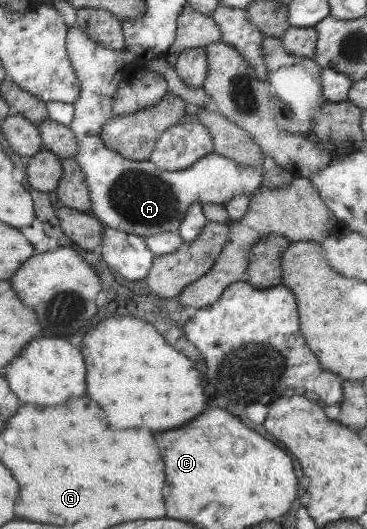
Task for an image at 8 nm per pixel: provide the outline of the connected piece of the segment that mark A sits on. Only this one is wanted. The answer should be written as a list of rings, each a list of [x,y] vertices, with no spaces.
[[[76,26],[67,29],[65,49],[80,85],[68,126],[78,146],[74,157],[88,186],[89,213],[103,226],[143,238],[161,232],[176,232],[190,205],[212,203],[222,208],[236,194],[252,196],[261,186],[264,165],[238,165],[236,161],[213,152],[192,162],[184,170],[170,172],[158,168],[149,160],[126,160],[116,151],[105,147],[100,131],[113,114],[112,97],[129,67],[122,62],[120,50],[108,50],[88,38]]]

